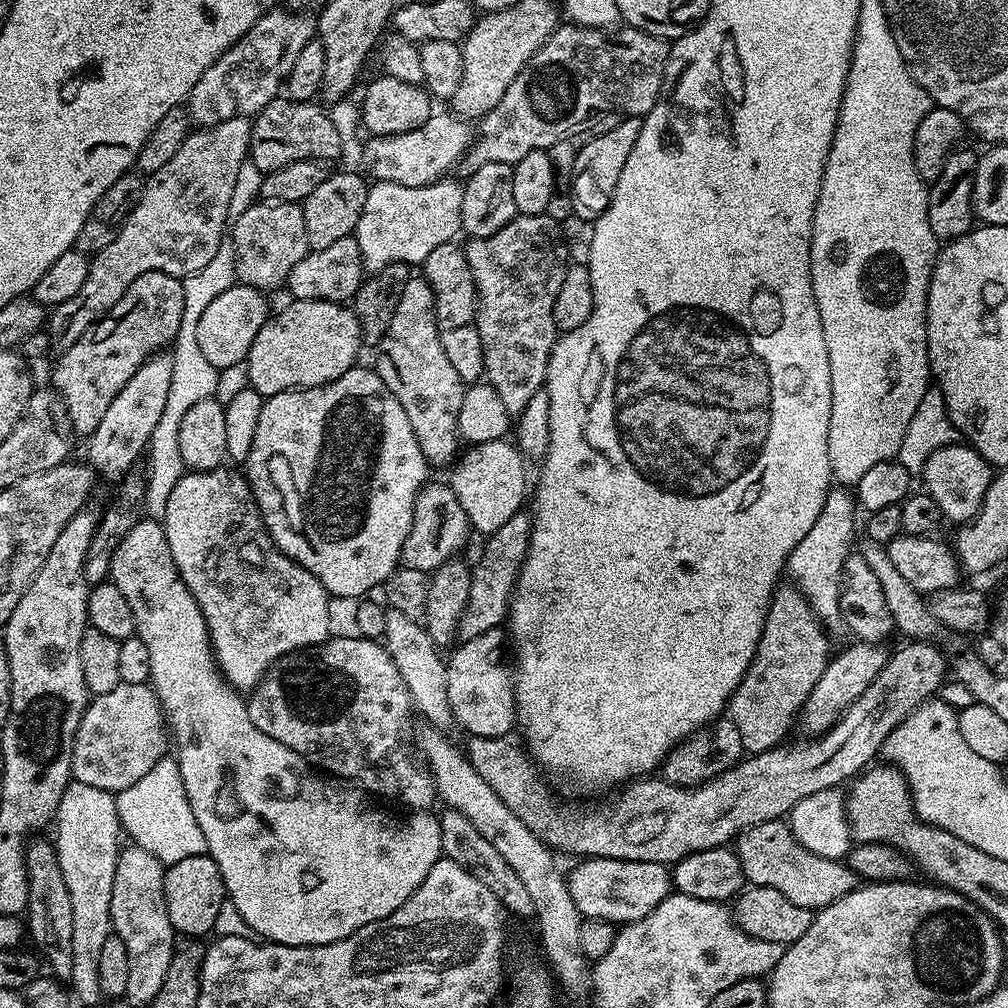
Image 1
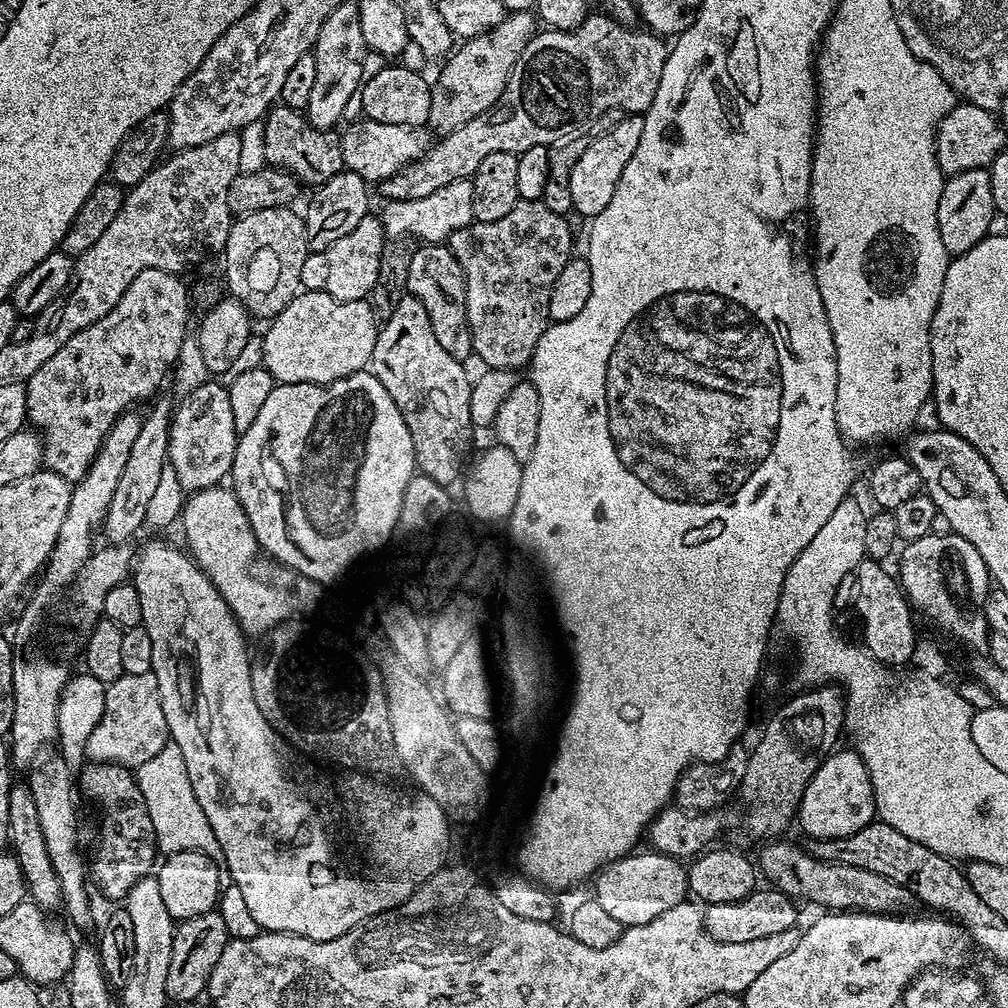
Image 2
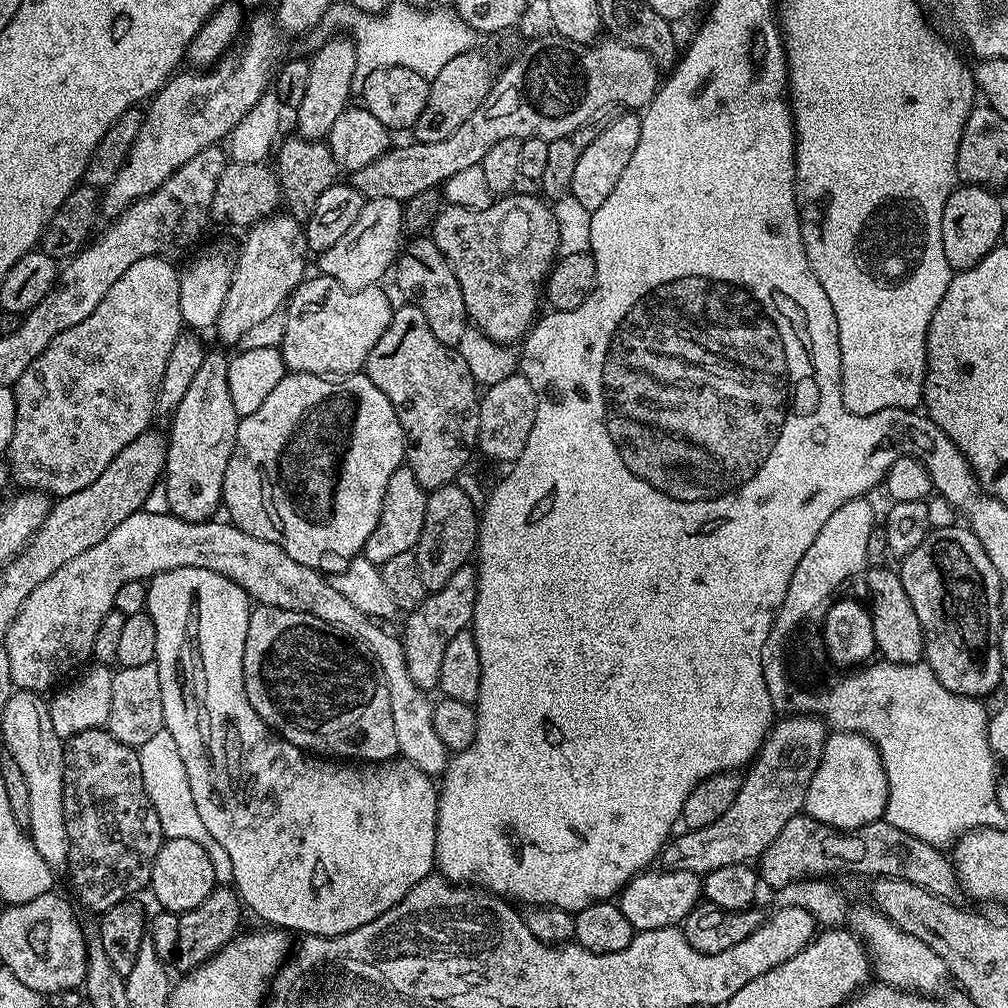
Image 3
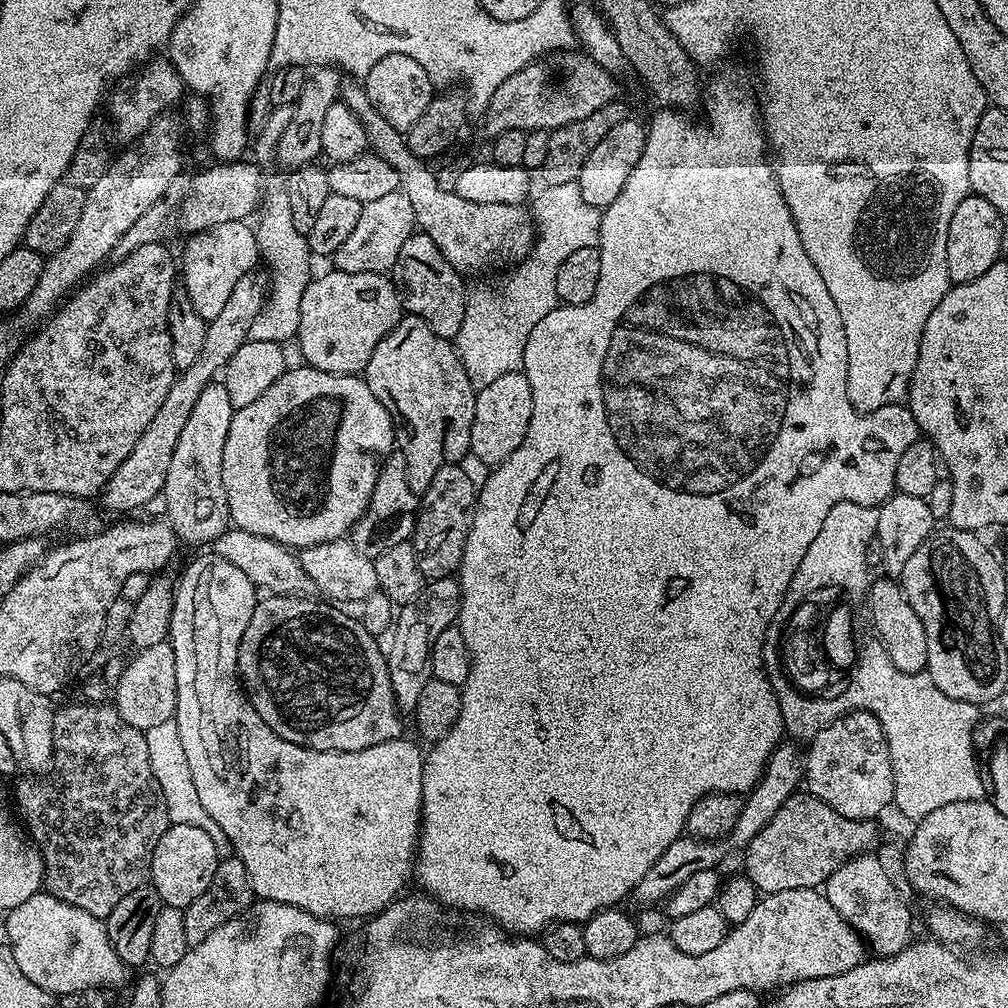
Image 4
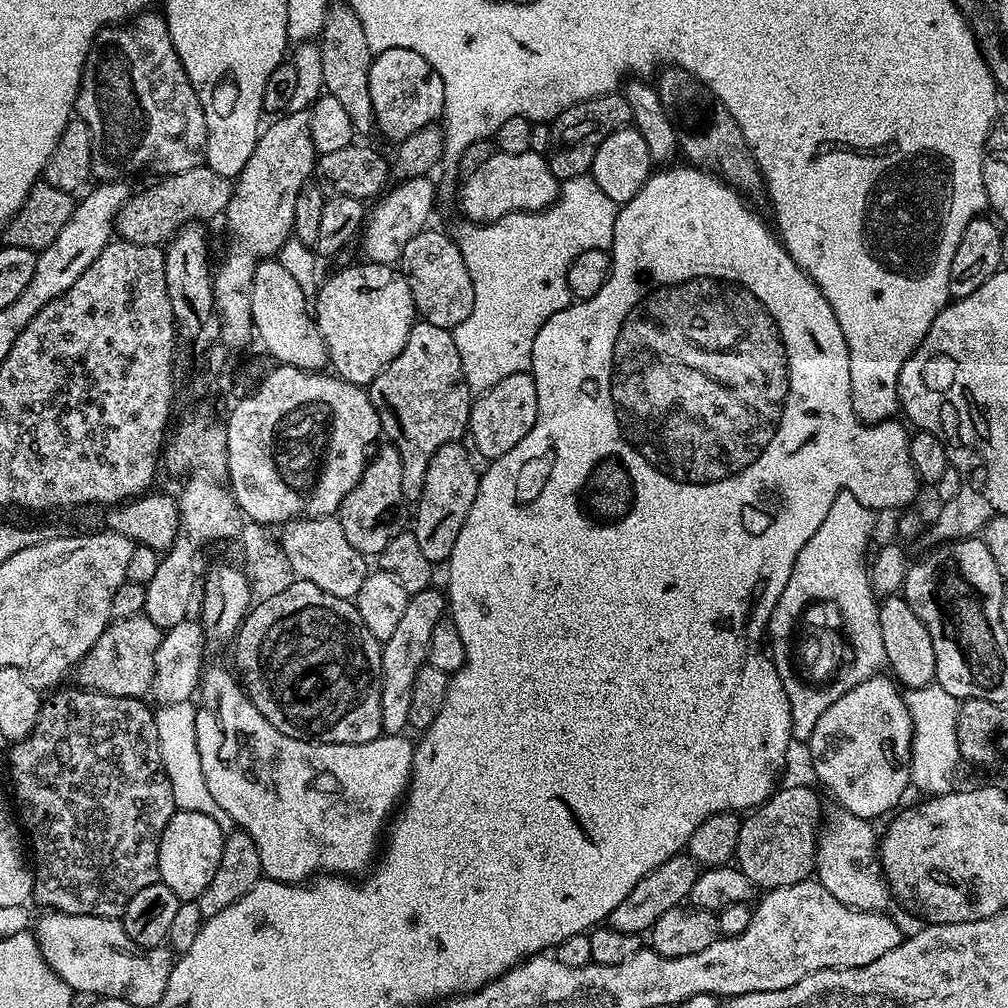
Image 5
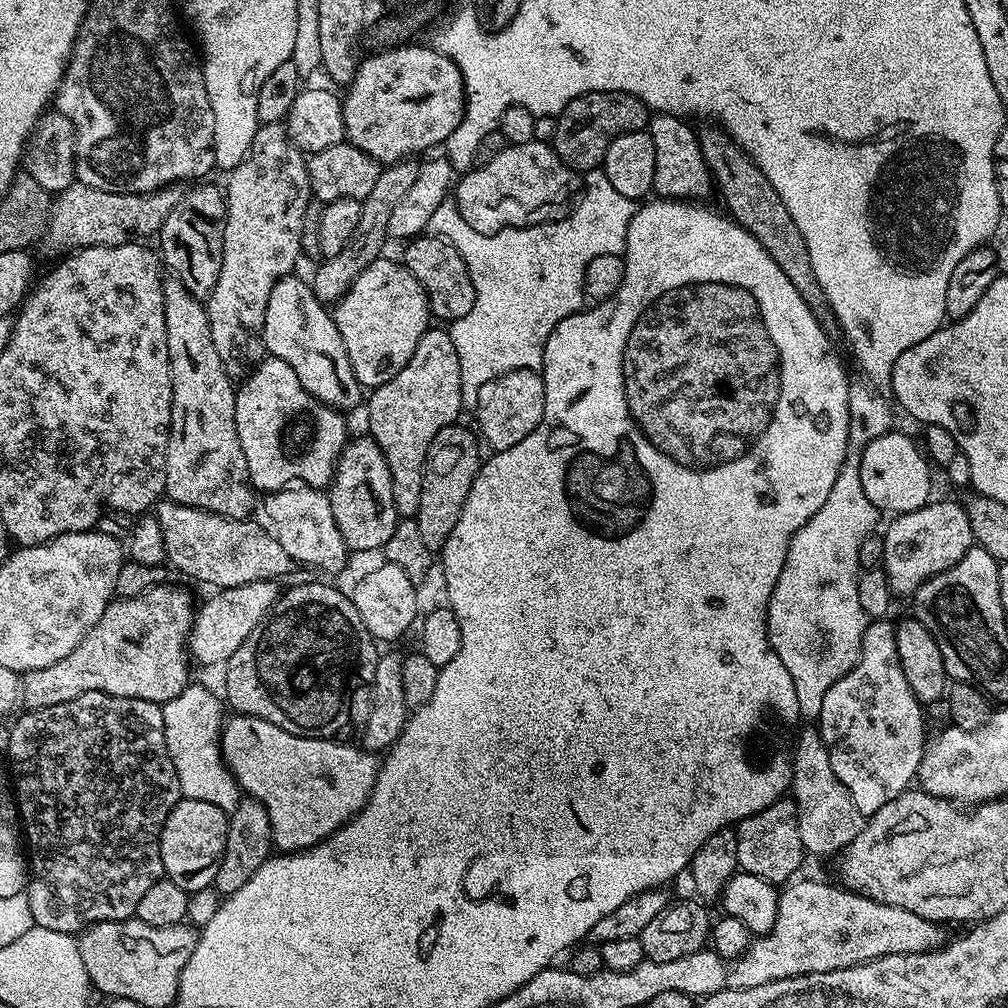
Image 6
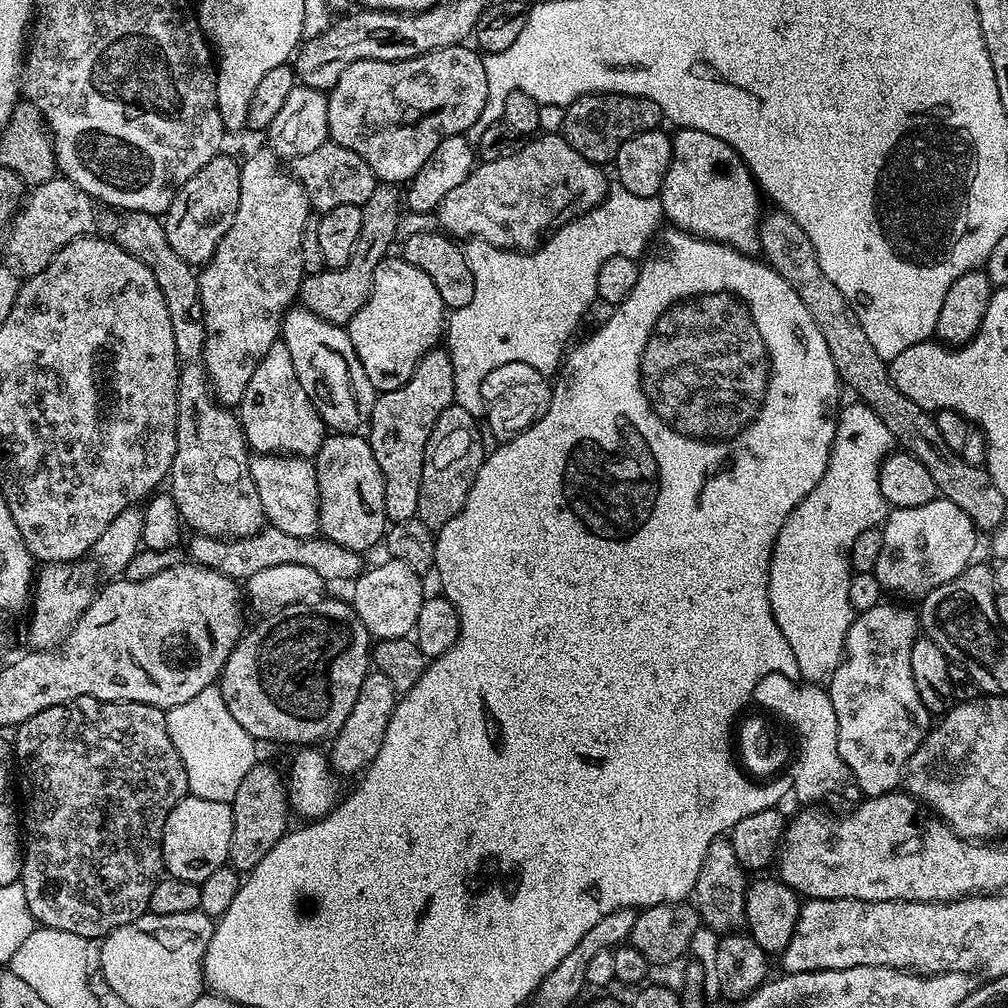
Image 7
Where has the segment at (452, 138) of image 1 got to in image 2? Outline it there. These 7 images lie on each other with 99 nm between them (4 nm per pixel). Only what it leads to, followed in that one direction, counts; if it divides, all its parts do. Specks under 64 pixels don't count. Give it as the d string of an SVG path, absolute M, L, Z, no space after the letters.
M360 118L357 124L341 131L339 138L345 169L369 182L379 182L398 174L398 170L407 164L422 159L434 143L433 133L427 127L390 126L390 122L374 122L367 118Z

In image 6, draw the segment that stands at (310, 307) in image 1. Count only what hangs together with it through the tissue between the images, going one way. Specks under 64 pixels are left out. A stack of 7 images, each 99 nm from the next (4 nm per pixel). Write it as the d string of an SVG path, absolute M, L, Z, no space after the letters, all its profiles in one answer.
M381 258L370 262L370 266L366 266L366 270L362 270L362 274L354 280L354 286L350 286L344 297L336 301L334 319L338 334L342 334L342 342L346 342L346 354L350 356L350 366L361 389L371 390L390 382L390 378L394 378L394 374L398 374L398 370L410 362L418 342L430 327L428 296L418 278L414 278L412 271L404 267L399 259Z

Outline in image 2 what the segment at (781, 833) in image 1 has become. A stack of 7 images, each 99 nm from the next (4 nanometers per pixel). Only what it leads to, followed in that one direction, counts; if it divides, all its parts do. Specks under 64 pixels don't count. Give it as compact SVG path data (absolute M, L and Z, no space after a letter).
M776 838L765 843L758 856L758 868L769 885L777 892L784 892L797 901L809 900L812 904L821 904L824 910L841 912L873 912L874 914L904 914L914 904L910 890L898 886L882 874L862 870L860 864L840 864L836 860L819 860L811 851L799 848L796 844L787 844L787 839Z

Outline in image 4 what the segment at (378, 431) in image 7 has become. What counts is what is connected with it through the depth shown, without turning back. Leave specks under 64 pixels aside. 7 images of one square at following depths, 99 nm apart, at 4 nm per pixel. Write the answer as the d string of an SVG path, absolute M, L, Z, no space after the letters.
M411 314L401 315L400 321L392 328L392 333L376 347L374 354L370 354L370 362L364 367L362 378L370 386L370 394L374 394L374 398L378 398L378 402L382 402L382 406L386 406L386 410L390 414L392 425L396 431L398 451L406 458L406 482L410 482L410 490L414 490L414 494L419 498L424 495L426 486L430 486L430 482L434 482L434 474L438 474L438 470L442 470L442 466L460 464L463 461L463 456L467 457L469 455L470 426L474 426L474 406L476 405L477 389L472 387L470 378L460 361L460 355L456 353L453 341L444 340L438 334L434 334L434 330L430 330L430 326L426 326L426 322L422 322L422 318Z

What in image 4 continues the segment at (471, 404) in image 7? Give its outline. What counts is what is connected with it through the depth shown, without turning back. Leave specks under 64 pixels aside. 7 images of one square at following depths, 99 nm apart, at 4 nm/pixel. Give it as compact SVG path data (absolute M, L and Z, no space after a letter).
M567 184L557 188L545 187L544 196L530 204L530 211L534 221L534 247L529 255L519 261L504 277L500 284L493 288L480 288L473 291L468 297L466 306L466 318L462 318L462 330L454 338L456 353L460 355L462 366L470 378L472 387L479 390L490 386L502 374L521 371L524 367L524 355L526 354L526 338L530 338L530 330L550 314L560 304L558 298L558 270L562 262L574 254L574 250L594 248L600 243L600 217L601 209L592 208L586 198L582 198L582 190L578 190L576 184Z

